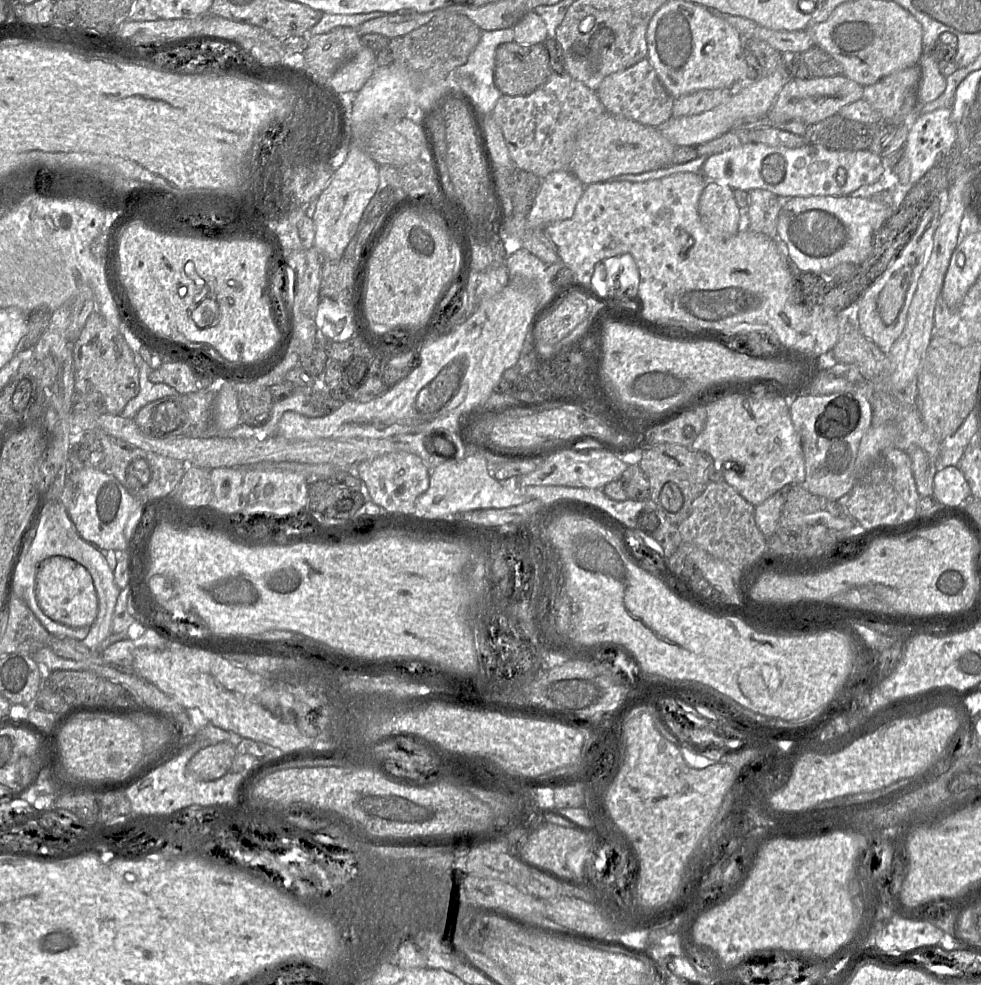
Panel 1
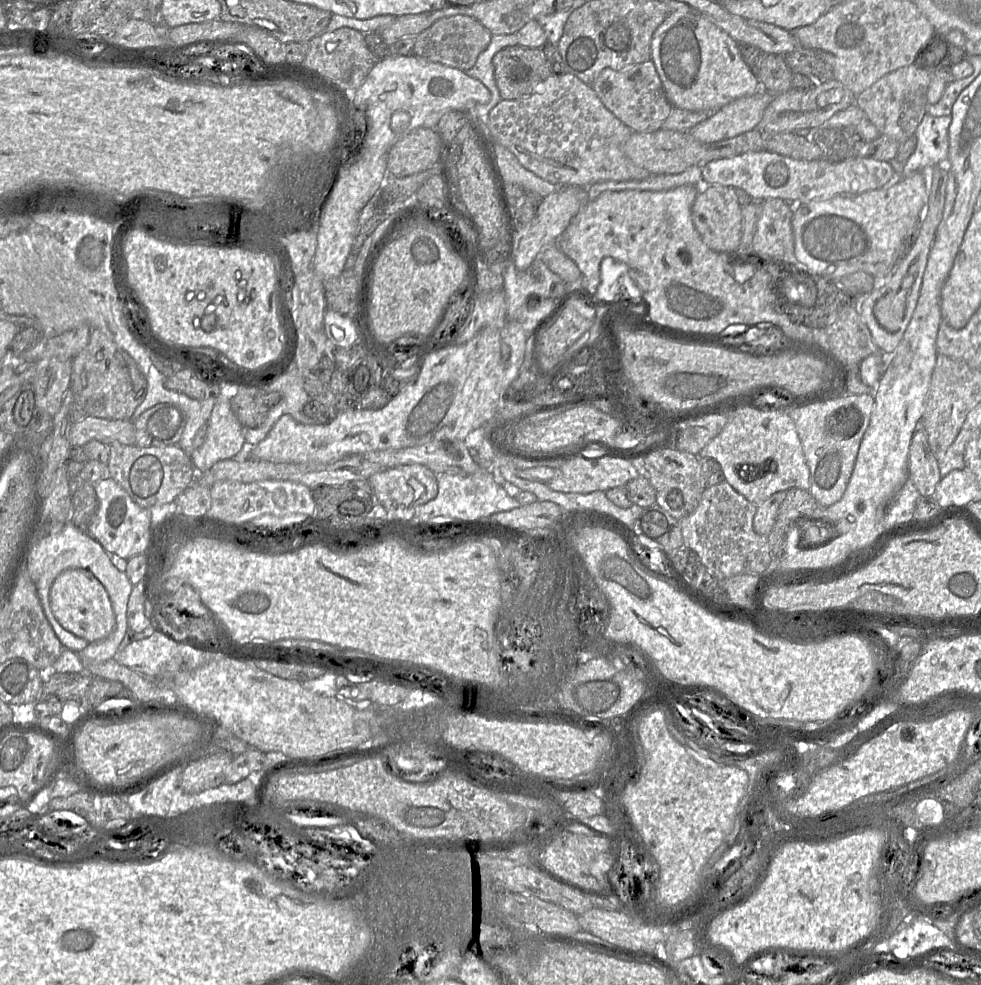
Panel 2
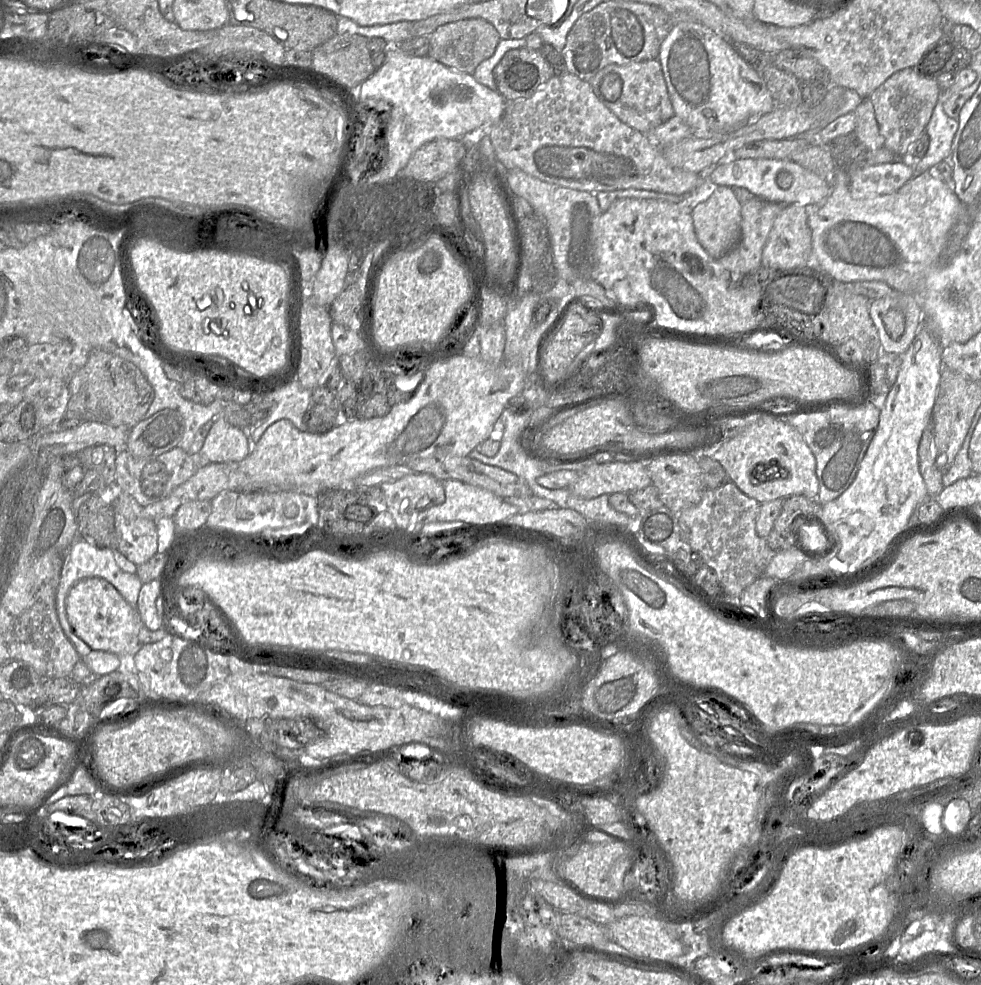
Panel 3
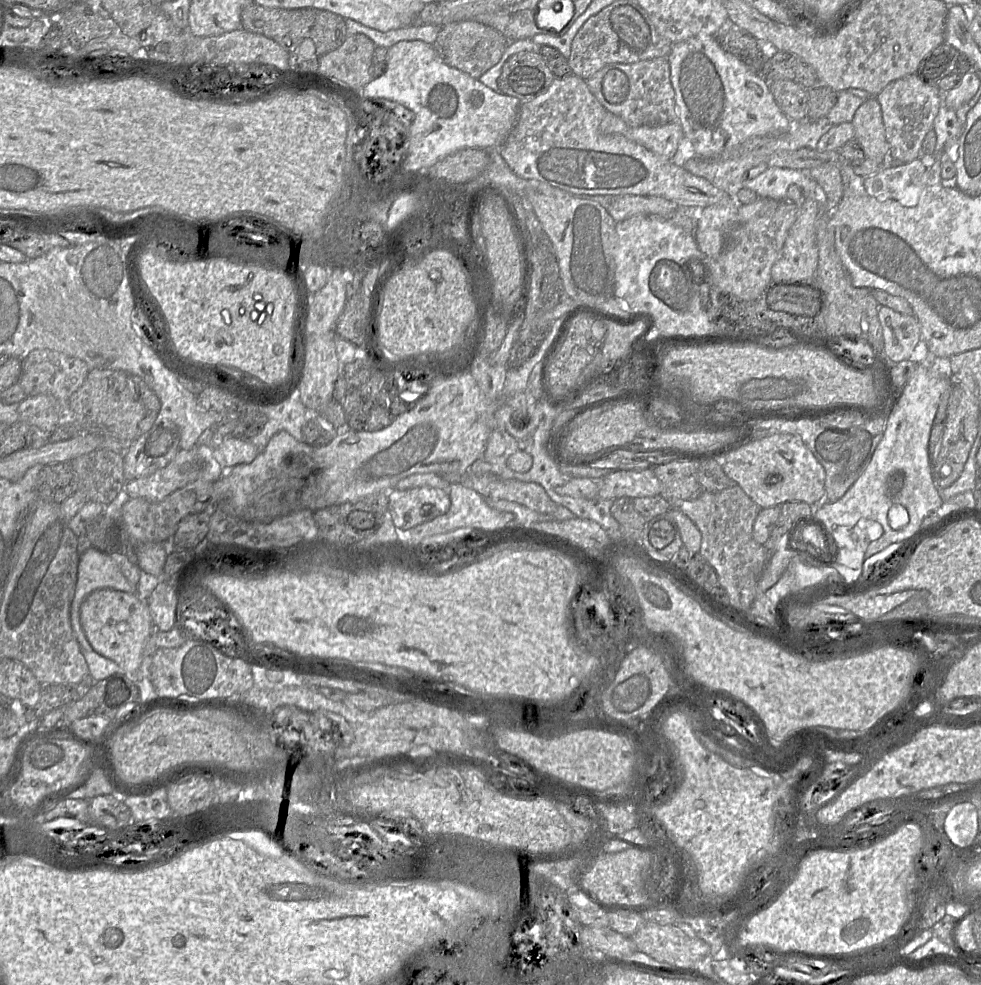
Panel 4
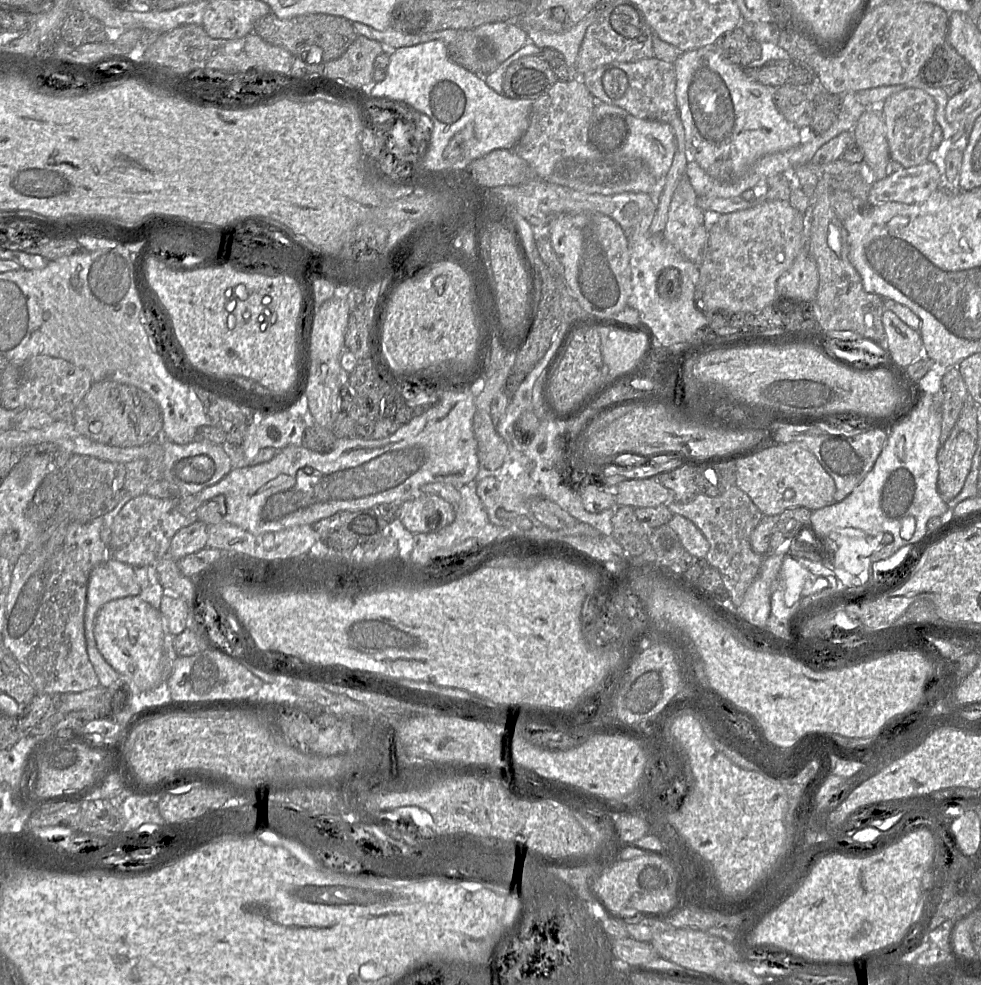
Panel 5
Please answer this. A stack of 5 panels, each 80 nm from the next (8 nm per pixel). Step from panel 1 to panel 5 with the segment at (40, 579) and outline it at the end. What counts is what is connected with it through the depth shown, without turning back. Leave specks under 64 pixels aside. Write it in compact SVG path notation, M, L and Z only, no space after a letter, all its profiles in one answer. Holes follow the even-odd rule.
M140 595L127 596L104 604L97 613L94 636L97 648L106 661L121 677L128 677L141 690L151 690L166 682L177 653L173 648L173 637L167 637L165 622L160 612Z

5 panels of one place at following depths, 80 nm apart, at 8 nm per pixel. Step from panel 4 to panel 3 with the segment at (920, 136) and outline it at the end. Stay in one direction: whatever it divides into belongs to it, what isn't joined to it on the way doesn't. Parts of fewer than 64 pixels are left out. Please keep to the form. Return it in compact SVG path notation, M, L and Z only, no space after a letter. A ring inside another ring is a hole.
M906 68L891 75L868 99L872 102L885 146L897 156L904 156L910 144L925 131L940 96L935 79L922 76L916 68Z

